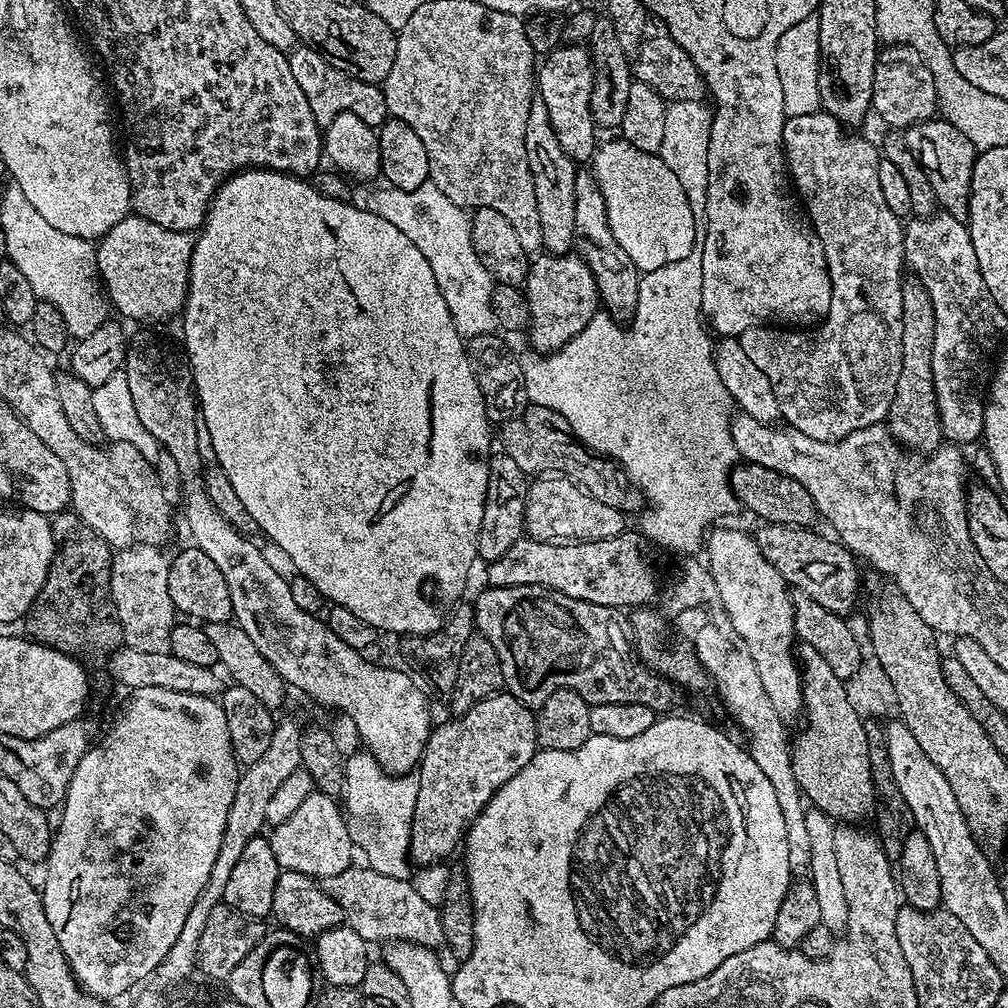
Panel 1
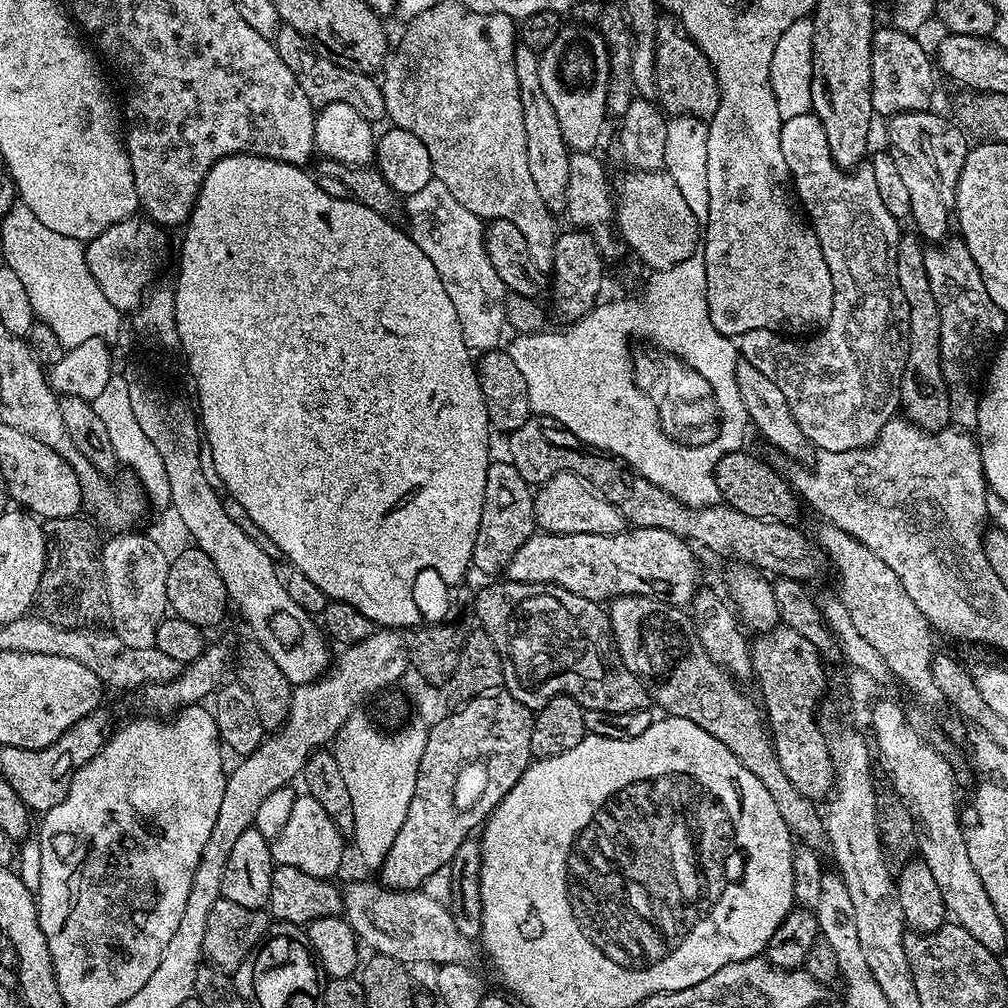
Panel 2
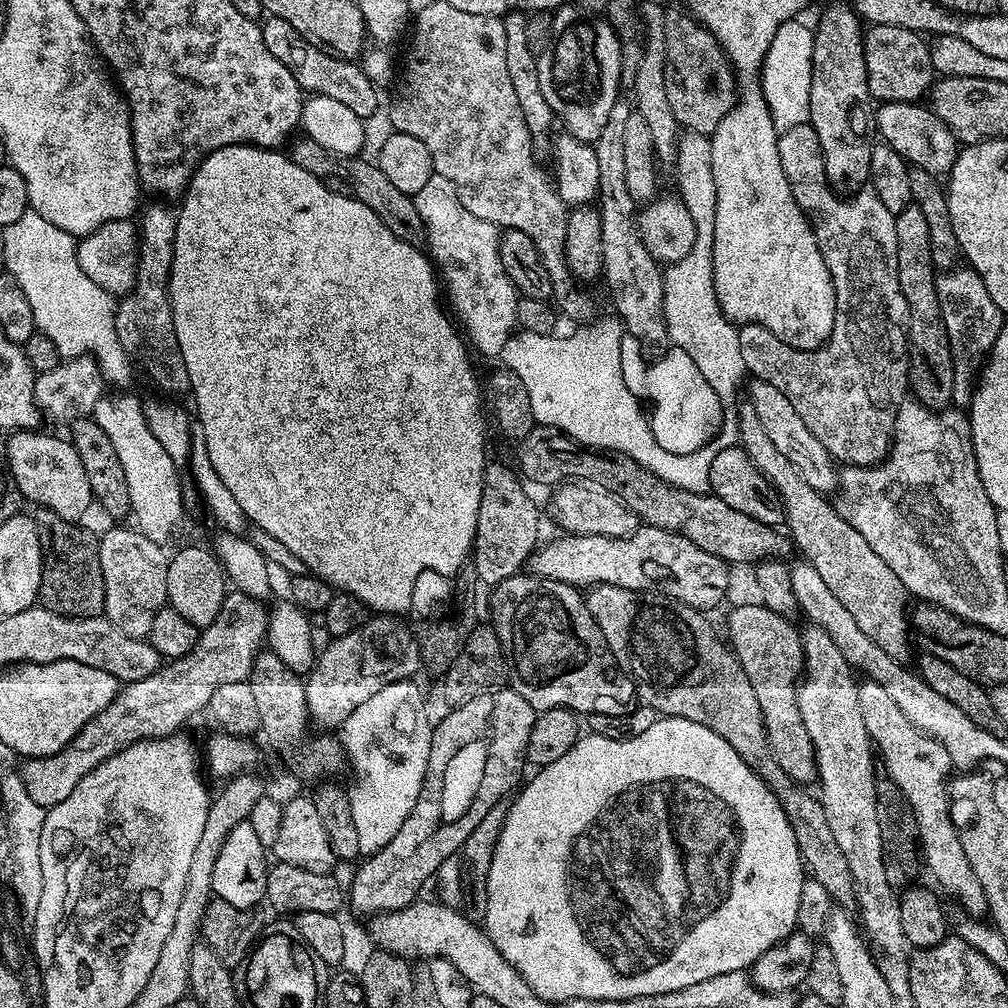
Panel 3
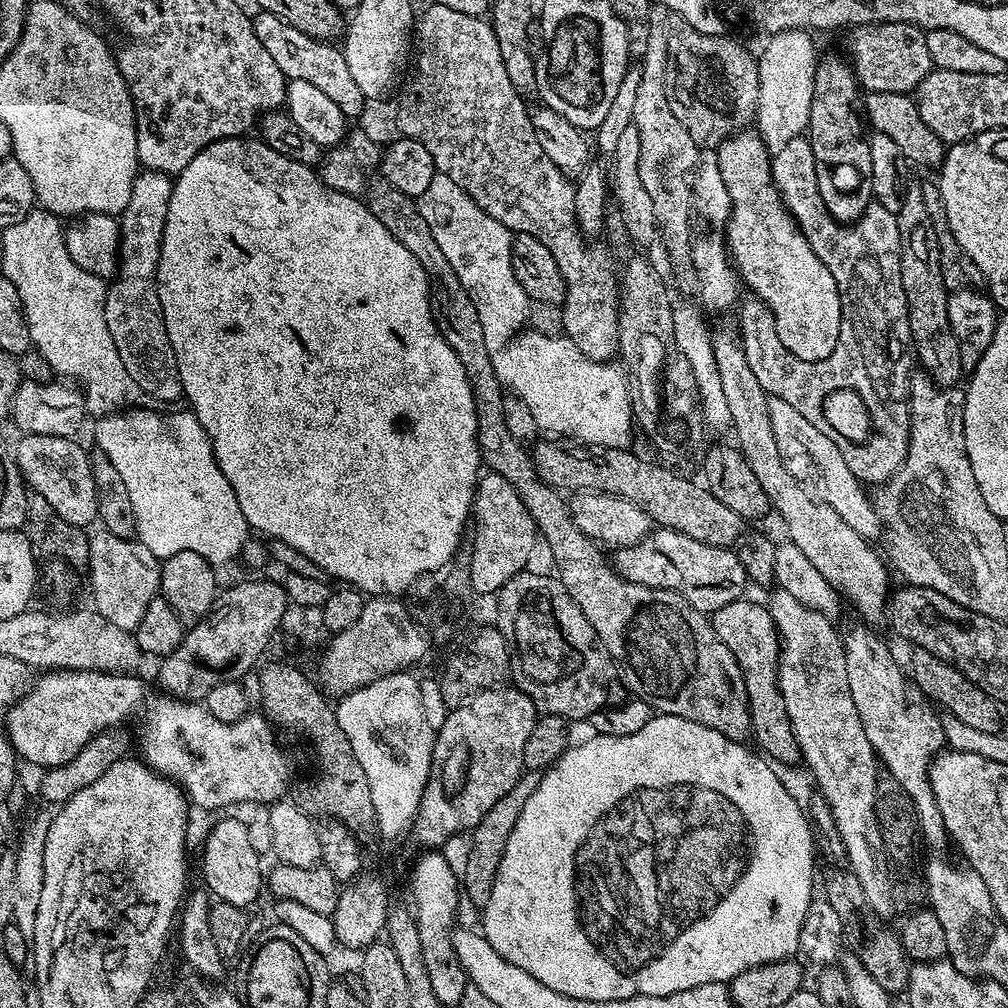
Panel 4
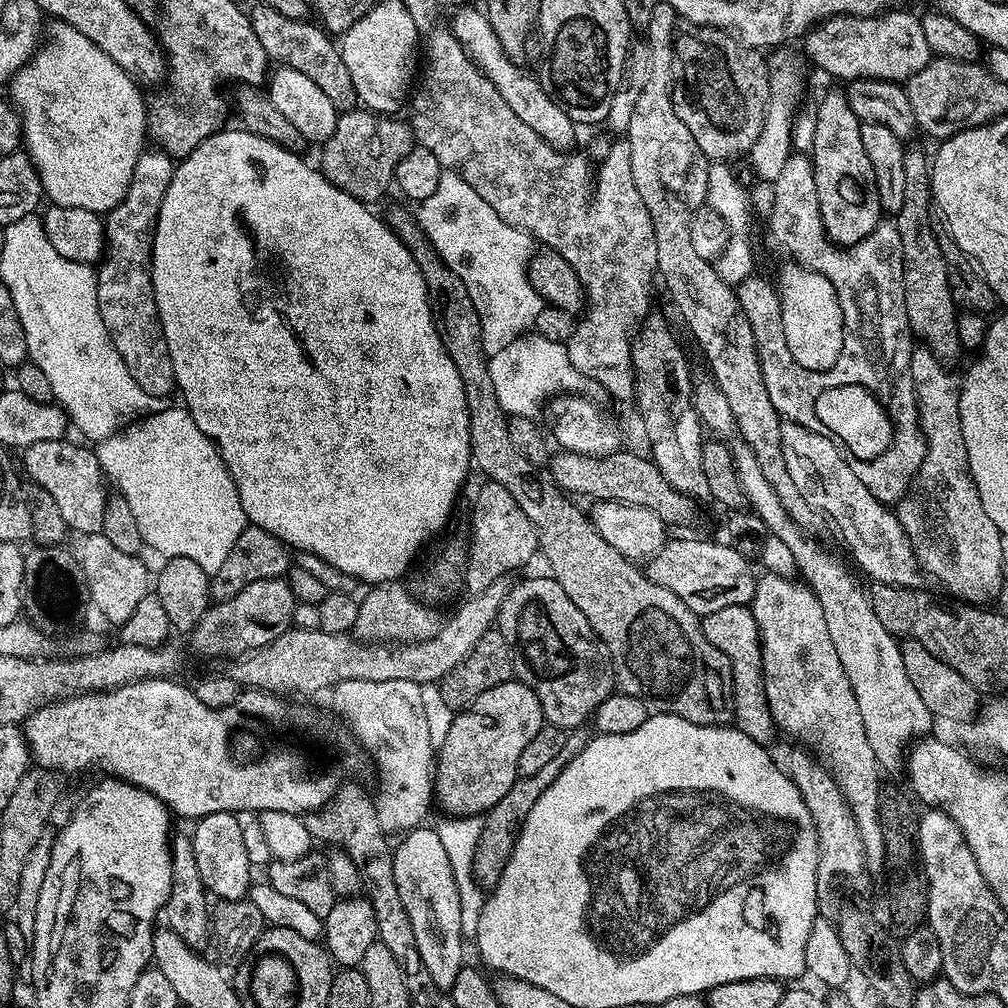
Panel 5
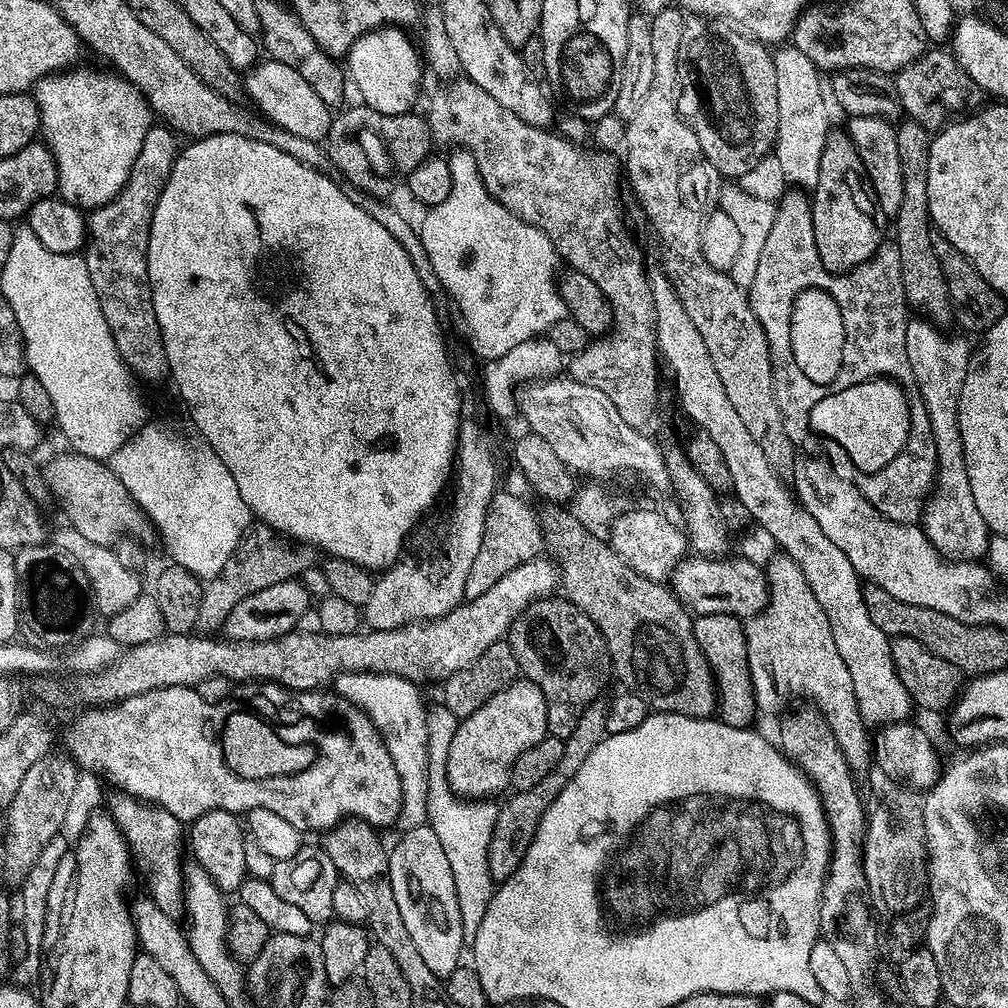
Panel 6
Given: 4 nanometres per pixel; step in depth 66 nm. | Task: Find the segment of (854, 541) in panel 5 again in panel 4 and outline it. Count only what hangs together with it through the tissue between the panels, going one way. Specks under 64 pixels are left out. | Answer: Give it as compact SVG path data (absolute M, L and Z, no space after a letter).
M769 396L770 430L774 430L774 439L778 445L778 454L782 454L782 462L786 462L786 470L794 474L794 478L811 494L813 500L820 500L826 506L838 510L838 515L844 519L846 526L856 530L864 539L872 542L881 535L882 521L876 513L873 497L868 496L865 485L850 470L846 458L842 458L842 450L826 438L818 426L813 426L809 420L790 402L782 402L782 398Z

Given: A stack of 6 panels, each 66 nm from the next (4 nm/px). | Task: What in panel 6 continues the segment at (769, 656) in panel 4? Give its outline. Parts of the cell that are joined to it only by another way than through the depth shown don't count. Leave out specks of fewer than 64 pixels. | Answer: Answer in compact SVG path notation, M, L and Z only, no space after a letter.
M730 614L697 615L692 624L694 638L697 639L698 646L701 647L702 654L715 676L718 719L730 726L749 727L757 719L758 709L756 695L752 689L752 679L748 673L746 638L741 617Z

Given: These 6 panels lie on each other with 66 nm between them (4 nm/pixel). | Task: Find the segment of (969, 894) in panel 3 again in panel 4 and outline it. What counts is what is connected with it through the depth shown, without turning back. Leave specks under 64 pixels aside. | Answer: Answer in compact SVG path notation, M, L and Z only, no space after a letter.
M859 627L850 629L848 633L845 631L842 636L850 698L854 698L854 706L858 706L862 730L866 730L866 738L870 738L870 746L876 752L876 759L883 771L898 780L916 807L921 837L927 843L929 840L932 844L940 844L943 840L947 841L949 835L944 828L938 802L934 802L934 790L928 781L928 767L945 747L944 723L915 691L908 692L909 677L902 664L892 657L887 642L879 640L871 627Z

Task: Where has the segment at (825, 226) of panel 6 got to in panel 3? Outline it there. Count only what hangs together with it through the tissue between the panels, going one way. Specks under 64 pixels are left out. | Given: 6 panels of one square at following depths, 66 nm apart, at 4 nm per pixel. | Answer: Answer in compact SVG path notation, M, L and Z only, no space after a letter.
M851 3L832 4L820 16L820 21L814 24L814 35L812 38L812 77L810 78L810 102L808 103L808 123L812 125L814 134L818 134L818 146L820 147L820 160L824 164L824 178L829 188L837 194L855 194L865 187L870 180L870 154L872 153L873 141L868 140L868 131L874 128L874 101L868 89L868 75L866 74L866 58L864 57L864 34L866 28L859 14Z

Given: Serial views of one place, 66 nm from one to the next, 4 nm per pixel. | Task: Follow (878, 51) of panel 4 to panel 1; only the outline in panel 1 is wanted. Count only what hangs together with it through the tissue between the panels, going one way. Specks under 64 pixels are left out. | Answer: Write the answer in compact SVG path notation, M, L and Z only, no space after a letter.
M895 42L879 49L874 70L871 111L880 115L882 123L889 124L892 127L889 129L903 130L924 120L931 120L937 115L939 102L934 74L922 53L911 44Z

